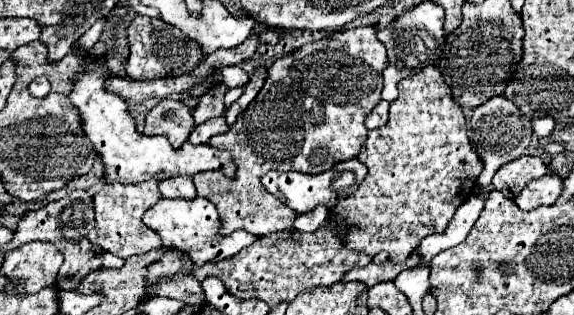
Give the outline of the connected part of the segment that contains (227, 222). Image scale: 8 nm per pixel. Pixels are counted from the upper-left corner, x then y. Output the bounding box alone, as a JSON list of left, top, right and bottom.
[192,26,388,236]

